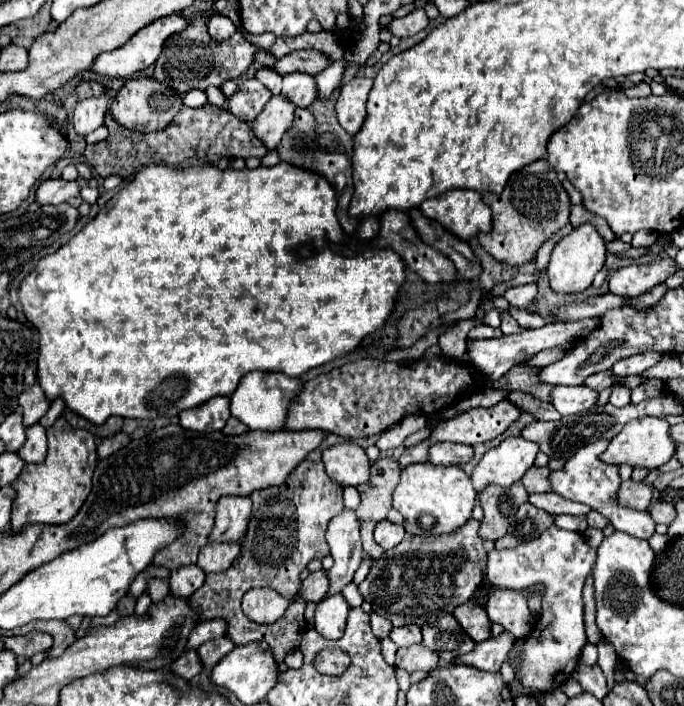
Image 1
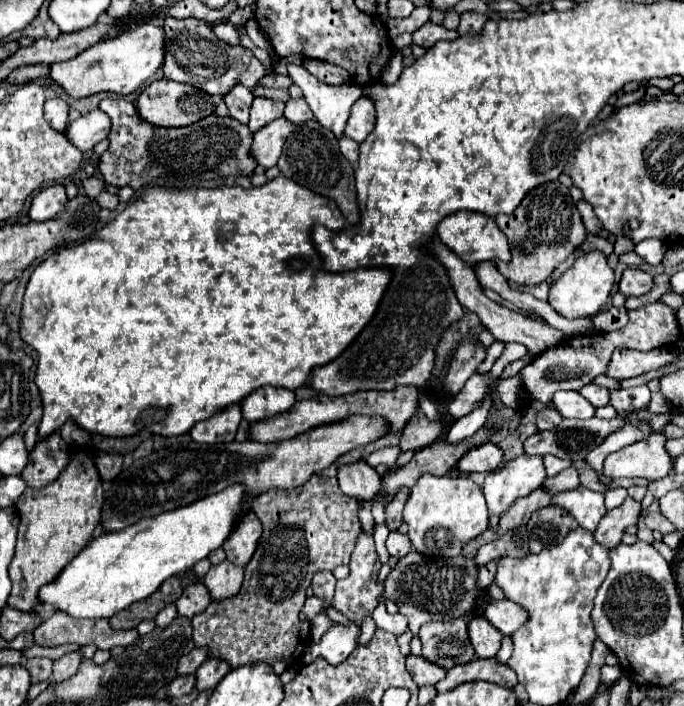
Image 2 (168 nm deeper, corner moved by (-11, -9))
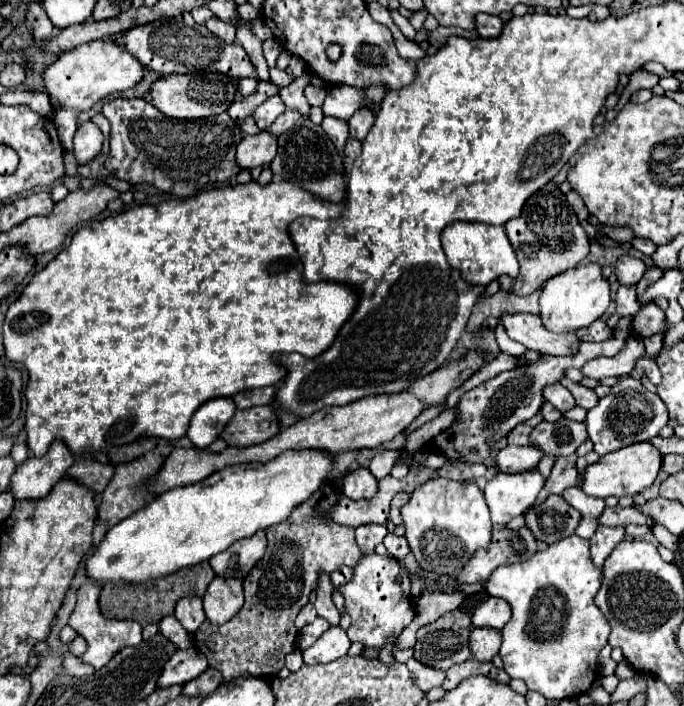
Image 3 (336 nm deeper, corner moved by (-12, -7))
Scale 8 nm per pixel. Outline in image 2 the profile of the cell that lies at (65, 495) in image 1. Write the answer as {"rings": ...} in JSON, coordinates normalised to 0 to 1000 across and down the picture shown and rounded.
{"rings":[[[110,640],[101,660],[86,671],[75,688],[60,694],[39,691],[22,711],[28,728],[22,788],[13,799],[13,819],[19,836],[10,858],[31,867],[51,867],[57,856],[57,836],[69,824],[77,824],[86,810],[133,768],[136,751],[148,739],[151,688],[139,666],[136,646],[130,640]]]}

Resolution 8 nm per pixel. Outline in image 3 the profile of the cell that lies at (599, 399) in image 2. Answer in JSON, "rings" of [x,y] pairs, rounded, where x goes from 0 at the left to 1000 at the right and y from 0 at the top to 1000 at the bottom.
{"rings":[[[825,535],[822,538],[822,544],[836,555],[836,561],[842,564],[842,572],[845,575],[851,575],[851,578],[868,578],[871,572],[874,572],[874,558],[868,555],[868,552],[863,552],[863,550],[854,550],[851,544],[842,544],[842,541],[836,541],[836,538],[830,538],[830,535]]]}

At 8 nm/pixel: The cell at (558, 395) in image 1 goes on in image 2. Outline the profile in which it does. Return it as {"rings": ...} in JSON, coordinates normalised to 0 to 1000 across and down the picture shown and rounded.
{"rings":[[[811,555],[808,575],[823,592],[867,592],[870,578],[846,555]]]}

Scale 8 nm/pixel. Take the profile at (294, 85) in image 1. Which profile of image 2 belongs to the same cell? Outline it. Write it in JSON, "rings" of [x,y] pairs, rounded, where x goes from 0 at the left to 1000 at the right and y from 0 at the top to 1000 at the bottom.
{"rings":[[[425,139],[420,147],[417,147],[417,159],[414,164],[428,173],[428,176],[437,176],[437,173],[446,173],[446,170],[455,170],[458,161],[455,161],[455,153],[449,150],[446,139]]]}

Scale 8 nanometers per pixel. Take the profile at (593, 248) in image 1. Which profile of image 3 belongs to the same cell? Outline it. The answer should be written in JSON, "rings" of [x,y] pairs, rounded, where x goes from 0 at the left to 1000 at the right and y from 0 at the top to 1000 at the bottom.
{"rings":[[[860,371],[801,397],[789,419],[789,448],[798,465],[804,465],[807,470],[842,470],[874,453],[889,439],[889,431],[892,431],[892,399],[880,391],[877,374]]]}

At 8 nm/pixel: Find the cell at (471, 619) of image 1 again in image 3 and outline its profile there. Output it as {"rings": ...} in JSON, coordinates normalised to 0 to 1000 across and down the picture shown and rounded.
{"rings":[[[690,890],[687,892],[687,921],[696,935],[716,938],[734,912],[734,898],[722,890]]]}

